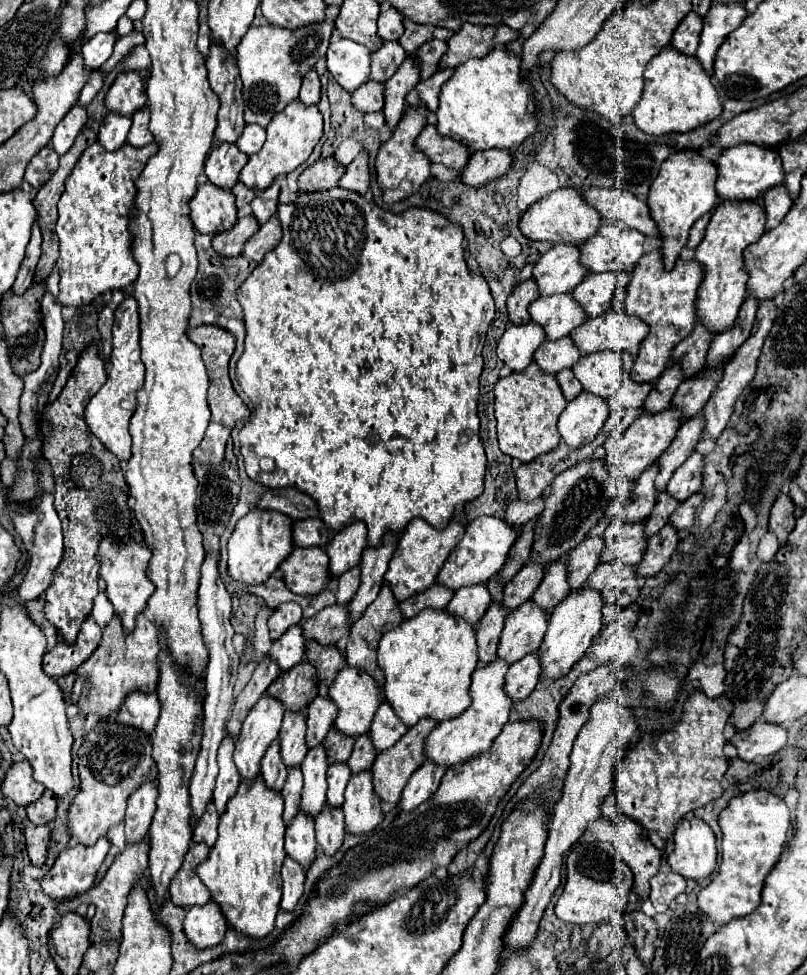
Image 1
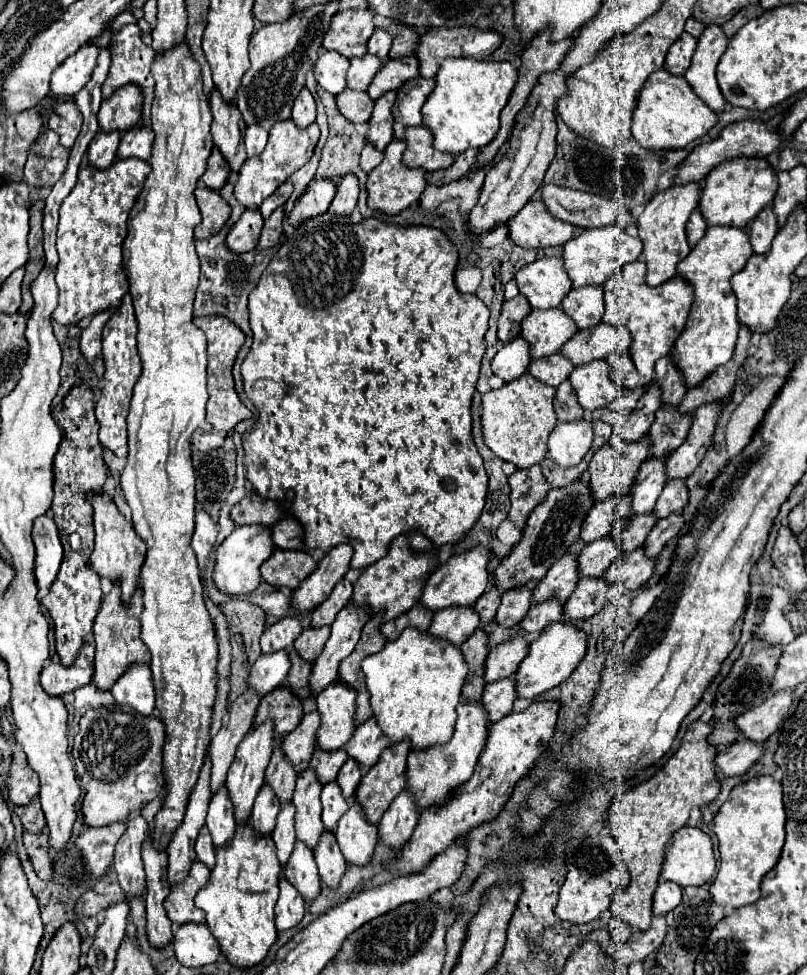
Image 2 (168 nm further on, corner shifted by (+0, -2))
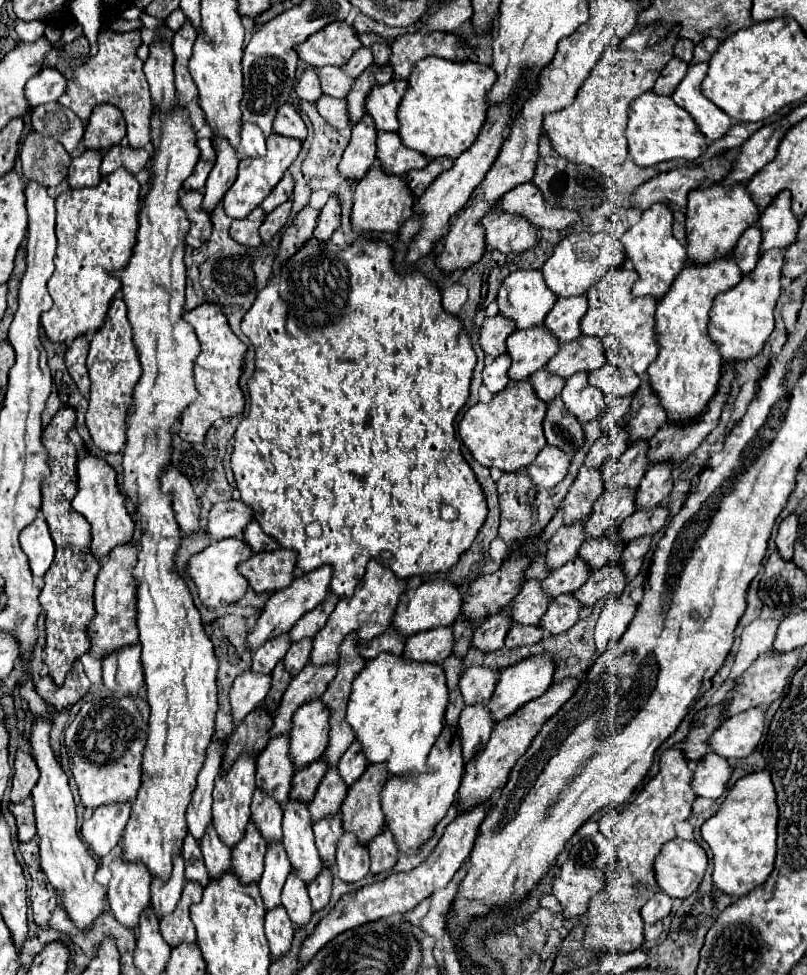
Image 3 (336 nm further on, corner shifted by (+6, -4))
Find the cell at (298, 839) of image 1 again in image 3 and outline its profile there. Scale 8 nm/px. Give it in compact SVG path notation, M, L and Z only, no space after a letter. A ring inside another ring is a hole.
M291 870L287 876L281 902L285 910L289 912L289 918L293 920L295 926L305 926L309 922L313 908L311 908L311 900L307 894L307 884L297 876L295 870Z

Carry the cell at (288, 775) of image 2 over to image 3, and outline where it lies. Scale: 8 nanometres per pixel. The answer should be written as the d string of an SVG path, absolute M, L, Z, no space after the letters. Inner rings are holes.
M257 788L253 794L251 814L253 814L253 822L257 824L259 832L265 836L267 842L281 840L283 810L281 810L281 804L273 796L269 796L265 790Z

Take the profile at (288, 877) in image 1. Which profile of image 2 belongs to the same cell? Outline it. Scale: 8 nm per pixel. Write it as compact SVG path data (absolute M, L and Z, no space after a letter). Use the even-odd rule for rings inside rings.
M283 878L279 882L279 900L275 904L275 926L279 932L297 926L305 916L305 902L299 892Z

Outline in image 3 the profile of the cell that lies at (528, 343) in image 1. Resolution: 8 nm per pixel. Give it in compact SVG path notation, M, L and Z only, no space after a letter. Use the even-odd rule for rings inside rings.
M501 354L491 364L485 366L485 370L483 370L483 384L493 394L501 392L509 384L509 376L507 376L509 366L511 366L511 356L509 354Z

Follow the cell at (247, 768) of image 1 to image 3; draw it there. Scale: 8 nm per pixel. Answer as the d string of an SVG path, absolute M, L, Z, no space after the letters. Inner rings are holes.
M241 754L233 762L233 766L225 774L221 774L215 782L215 790L213 790L213 826L219 834L219 838L227 846L233 846L233 844L237 844L237 840L241 840L241 836L245 834L247 822L251 818L249 804L251 804L253 790L255 790L255 770L257 770L255 756Z

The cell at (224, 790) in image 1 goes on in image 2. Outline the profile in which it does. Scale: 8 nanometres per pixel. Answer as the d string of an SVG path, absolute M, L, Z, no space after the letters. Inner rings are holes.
M225 786L213 796L213 800L209 804L209 814L207 814L205 826L209 828L215 848L223 848L223 846L227 846L227 842L231 842L237 826L233 820L233 806L231 806Z

